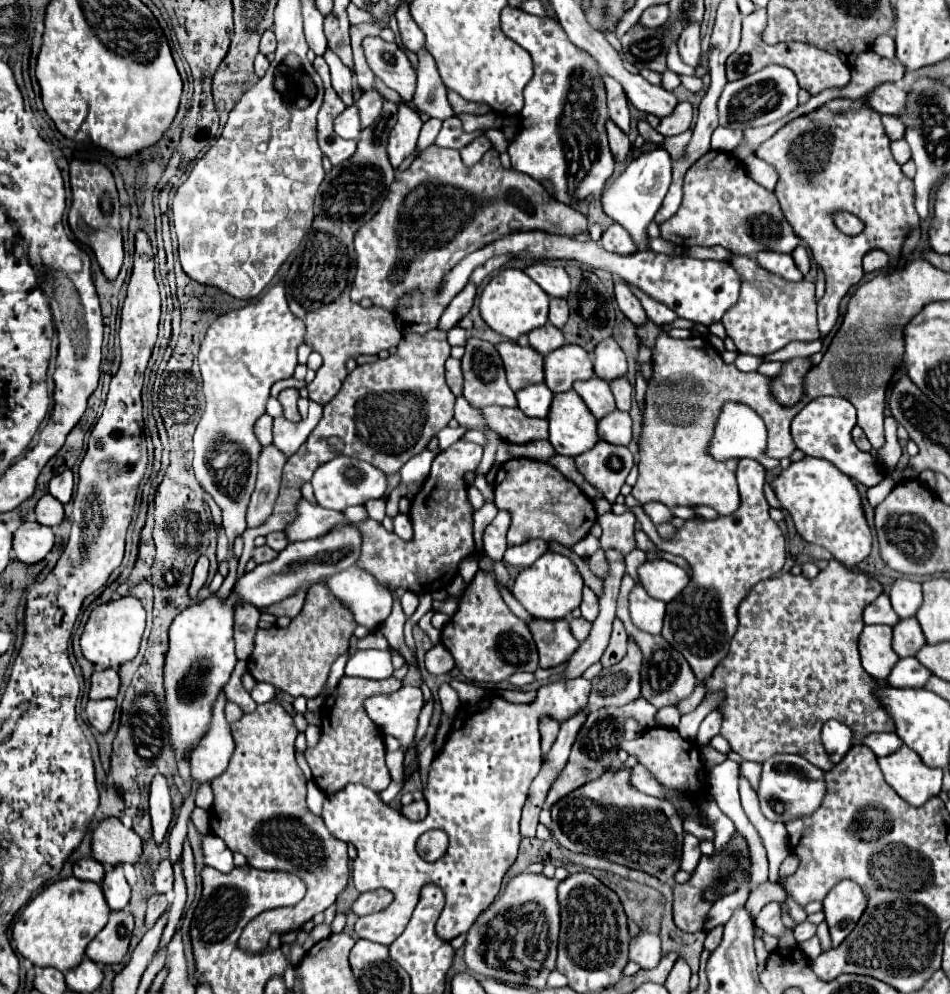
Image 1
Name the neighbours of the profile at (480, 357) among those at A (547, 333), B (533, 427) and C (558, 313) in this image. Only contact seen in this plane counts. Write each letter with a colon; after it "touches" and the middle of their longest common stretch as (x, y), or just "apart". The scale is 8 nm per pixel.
A: apart
B: touches (499, 405)
C: apart

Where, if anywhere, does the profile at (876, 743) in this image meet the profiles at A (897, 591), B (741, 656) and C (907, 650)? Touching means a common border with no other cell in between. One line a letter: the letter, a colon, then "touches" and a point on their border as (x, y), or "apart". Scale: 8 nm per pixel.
A: apart
B: touches (875, 732)
C: apart

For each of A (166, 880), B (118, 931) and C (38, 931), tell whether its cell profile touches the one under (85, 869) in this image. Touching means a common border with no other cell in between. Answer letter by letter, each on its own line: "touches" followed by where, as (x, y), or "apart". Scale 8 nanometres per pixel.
A: apart
B: apart
C: touches (86, 880)

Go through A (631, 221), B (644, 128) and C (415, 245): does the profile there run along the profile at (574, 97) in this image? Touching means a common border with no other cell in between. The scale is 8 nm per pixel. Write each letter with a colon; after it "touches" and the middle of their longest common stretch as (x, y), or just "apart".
A: touches (604, 186)
B: apart
C: touches (526, 174)

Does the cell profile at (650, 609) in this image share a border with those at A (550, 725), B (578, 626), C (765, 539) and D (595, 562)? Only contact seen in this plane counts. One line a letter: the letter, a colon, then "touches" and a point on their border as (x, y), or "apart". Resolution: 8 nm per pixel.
A: apart
B: apart
C: touches (663, 618)
D: apart

